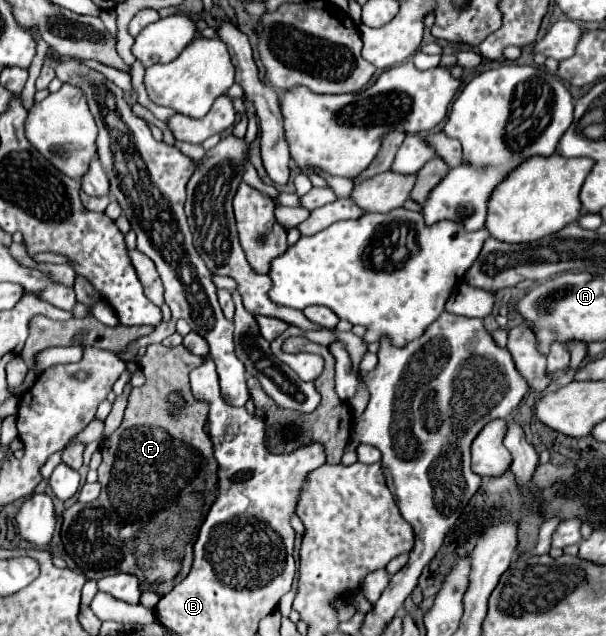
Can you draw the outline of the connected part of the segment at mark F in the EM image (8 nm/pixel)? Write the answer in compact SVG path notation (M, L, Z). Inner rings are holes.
M162 343L150 345L144 357L140 359L140 369L146 373L146 383L138 389L132 389L122 425L114 431L112 437L108 437L102 443L102 463L98 467L98 481L102 485L100 497L88 505L74 503L62 515L64 523L60 535L64 549L78 565L78 569L86 575L86 579L98 581L102 577L110 577L116 573L130 573L136 575L144 587L151 583L150 591L154 591L154 585L159 585L155 592L162 596L170 592L190 572L194 559L193 547L198 539L200 525L204 523L206 513L218 495L218 475L216 475L218 463L212 453L210 435L204 431L209 404L205 401L196 401L190 393L188 383L188 373L202 363L204 357L190 353L186 347L168 349ZM174 391L184 399L184 405L171 416L168 396ZM176 507L178 507L178 521L174 521L172 517L176 513L174 511Z

